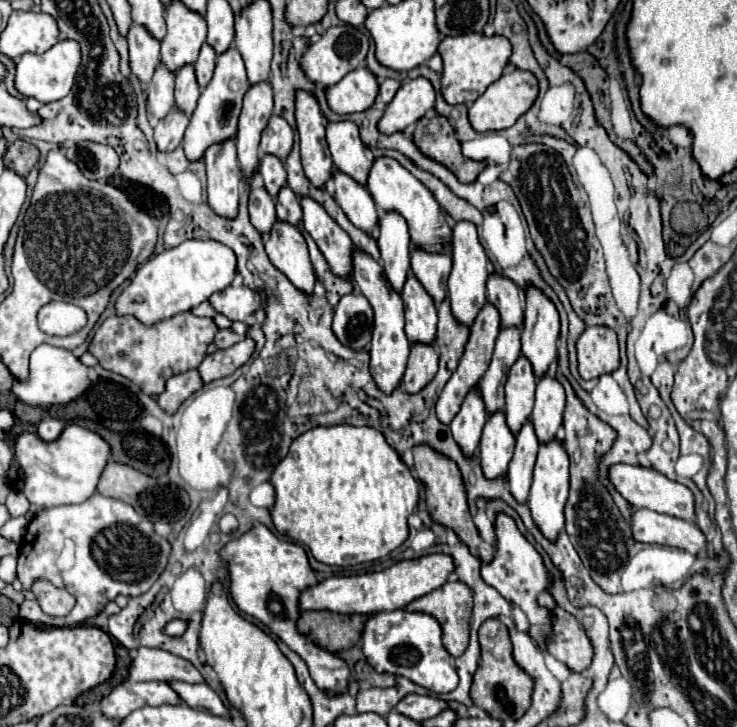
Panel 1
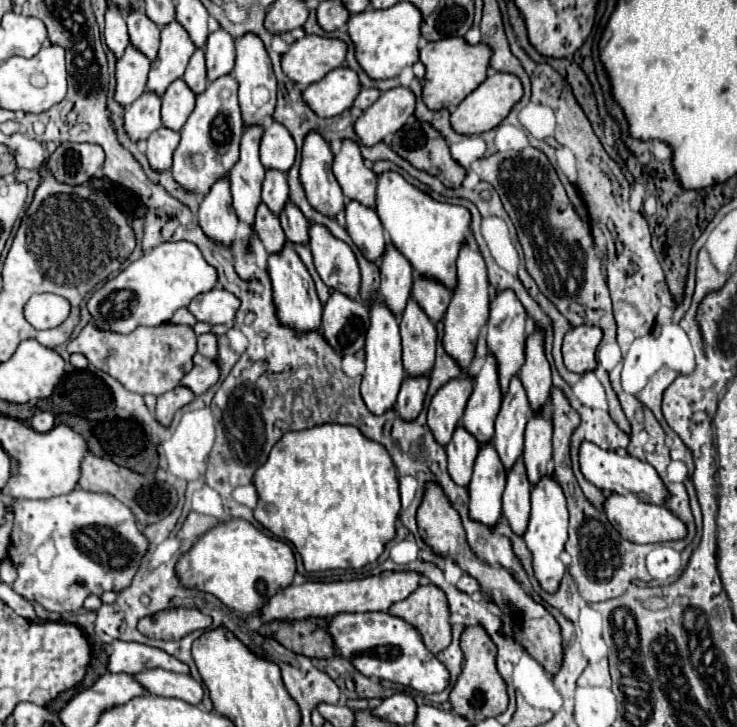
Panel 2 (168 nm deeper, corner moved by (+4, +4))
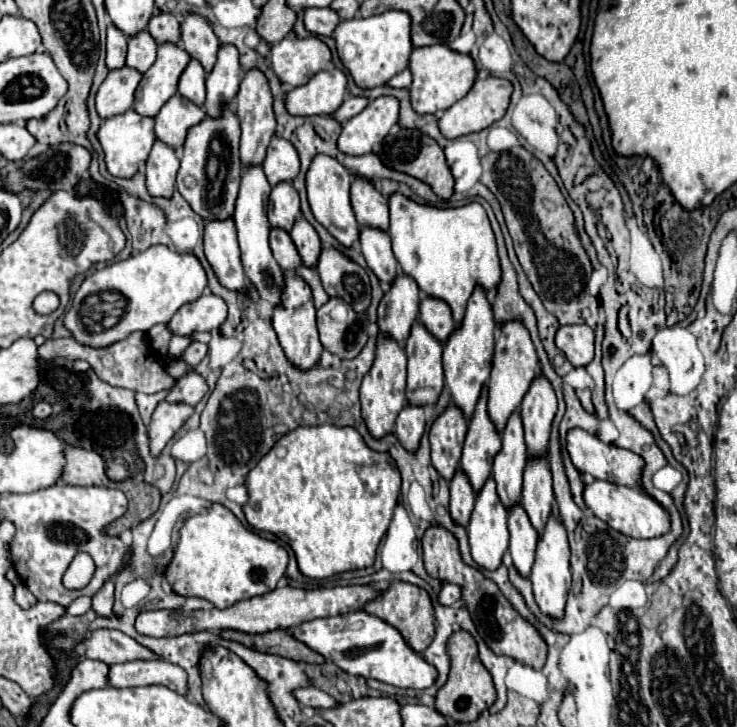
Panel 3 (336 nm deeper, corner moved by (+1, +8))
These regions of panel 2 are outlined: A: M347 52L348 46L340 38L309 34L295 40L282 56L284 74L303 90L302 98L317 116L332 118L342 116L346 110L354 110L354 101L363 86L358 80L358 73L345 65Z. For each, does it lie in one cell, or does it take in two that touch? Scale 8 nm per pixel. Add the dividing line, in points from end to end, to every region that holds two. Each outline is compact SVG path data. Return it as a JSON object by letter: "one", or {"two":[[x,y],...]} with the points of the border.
{"A":{"two":[[344,66],[332,69],[322,79],[310,83],[303,90]]}}

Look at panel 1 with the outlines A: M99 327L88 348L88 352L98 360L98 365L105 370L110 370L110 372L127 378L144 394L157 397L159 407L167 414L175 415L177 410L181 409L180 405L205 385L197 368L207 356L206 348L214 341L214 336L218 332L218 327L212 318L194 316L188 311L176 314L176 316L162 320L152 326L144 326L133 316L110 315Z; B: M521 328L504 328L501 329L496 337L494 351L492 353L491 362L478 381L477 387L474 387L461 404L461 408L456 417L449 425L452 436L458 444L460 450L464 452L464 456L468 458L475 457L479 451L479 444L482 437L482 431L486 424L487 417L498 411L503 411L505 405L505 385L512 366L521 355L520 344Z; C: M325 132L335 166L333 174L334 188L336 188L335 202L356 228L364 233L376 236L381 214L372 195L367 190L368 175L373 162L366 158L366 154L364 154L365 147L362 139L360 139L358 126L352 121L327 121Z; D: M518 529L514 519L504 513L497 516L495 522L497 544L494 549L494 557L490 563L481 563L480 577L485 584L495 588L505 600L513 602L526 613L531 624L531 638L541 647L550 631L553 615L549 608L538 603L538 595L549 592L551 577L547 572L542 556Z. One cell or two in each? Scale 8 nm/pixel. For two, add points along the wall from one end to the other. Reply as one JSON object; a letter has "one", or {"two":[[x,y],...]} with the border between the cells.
{"A":{"two":[[196,369],[175,373],[165,383],[163,390],[156,396]]},"B":{"two":[[477,387],[481,402],[487,416]]},"C":{"two":[[335,169],[337,168],[358,183],[366,186]]},"D":"one"}

